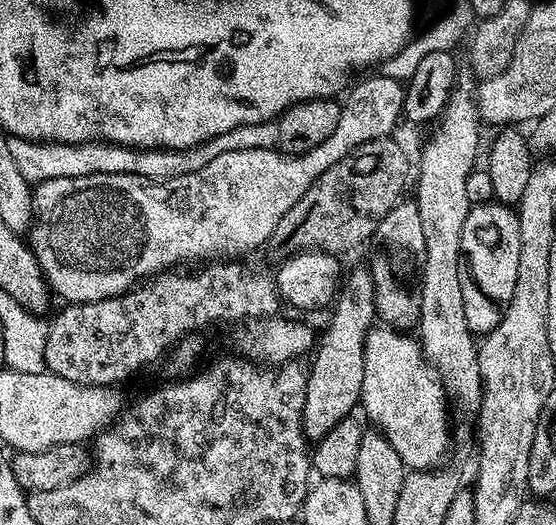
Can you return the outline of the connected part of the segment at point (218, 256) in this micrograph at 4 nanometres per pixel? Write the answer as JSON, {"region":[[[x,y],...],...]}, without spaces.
{"region":[[[382,74],[370,76],[363,78],[368,78],[368,80],[361,81],[355,89],[352,87],[346,93],[346,96],[348,96],[347,100],[342,101],[341,122],[337,122],[337,130],[333,130],[333,134],[329,134],[329,138],[325,138],[325,142],[321,142],[316,148],[310,148],[300,156],[283,155],[276,151],[275,148],[229,150],[229,154],[217,154],[217,158],[213,158],[213,162],[201,166],[199,172],[181,174],[177,178],[169,178],[168,180],[147,180],[143,176],[134,176],[133,174],[93,174],[81,178],[53,178],[34,185],[33,227],[29,232],[29,247],[35,253],[35,261],[42,268],[52,293],[58,299],[60,296],[63,302],[73,304],[88,304],[98,300],[107,300],[110,296],[119,296],[123,292],[131,291],[140,282],[154,277],[158,273],[190,265],[187,264],[190,260],[199,260],[195,262],[219,262],[224,258],[243,258],[246,257],[243,256],[246,252],[251,252],[254,248],[261,247],[262,244],[264,247],[270,241],[273,230],[277,230],[277,222],[281,222],[281,218],[285,218],[285,214],[289,214],[289,210],[293,210],[293,206],[297,206],[297,202],[301,202],[305,190],[309,190],[309,186],[313,186],[313,182],[317,182],[317,178],[321,178],[321,174],[325,174],[325,170],[329,170],[329,166],[337,166],[337,162],[341,162],[341,158],[345,158],[350,152],[360,148],[362,144],[368,144],[371,140],[390,137],[394,133],[391,131],[394,130],[395,123],[400,123],[401,120],[404,85],[400,81]]]}

